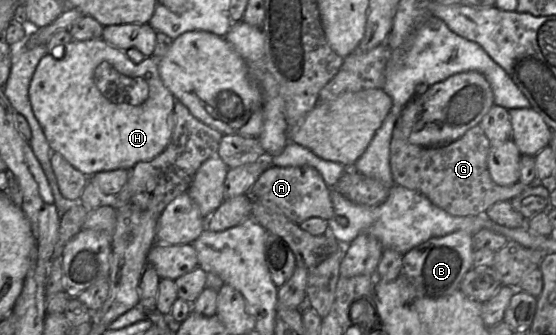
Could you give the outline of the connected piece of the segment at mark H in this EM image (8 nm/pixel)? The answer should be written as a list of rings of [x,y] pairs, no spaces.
[[[103,39],[77,41],[72,40],[63,47],[60,52],[47,53],[38,63],[29,85],[29,100],[35,117],[40,123],[47,142],[53,152],[59,153],[74,168],[87,177],[102,171],[117,169],[130,170],[139,162],[150,161],[158,156],[168,145],[174,128],[174,105],[175,98],[164,86],[158,71],[158,58],[149,57],[139,63],[133,60],[140,59],[131,54],[109,45]]]

